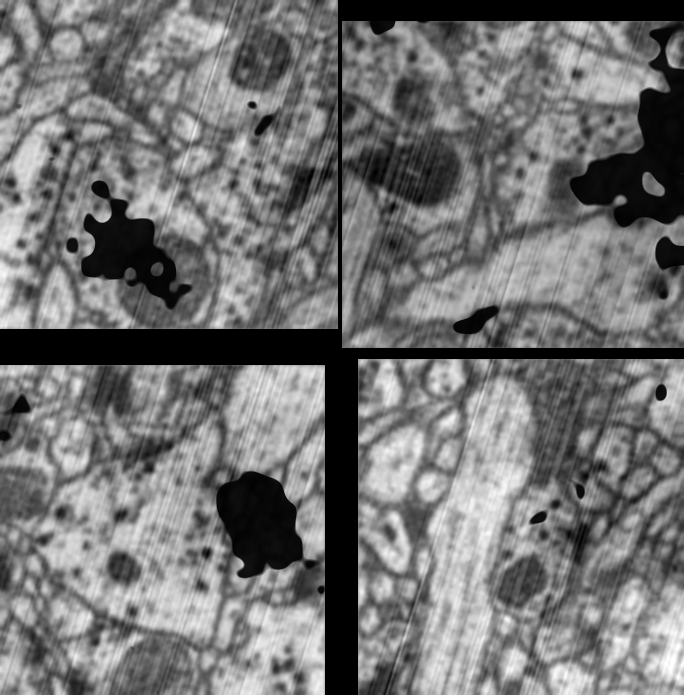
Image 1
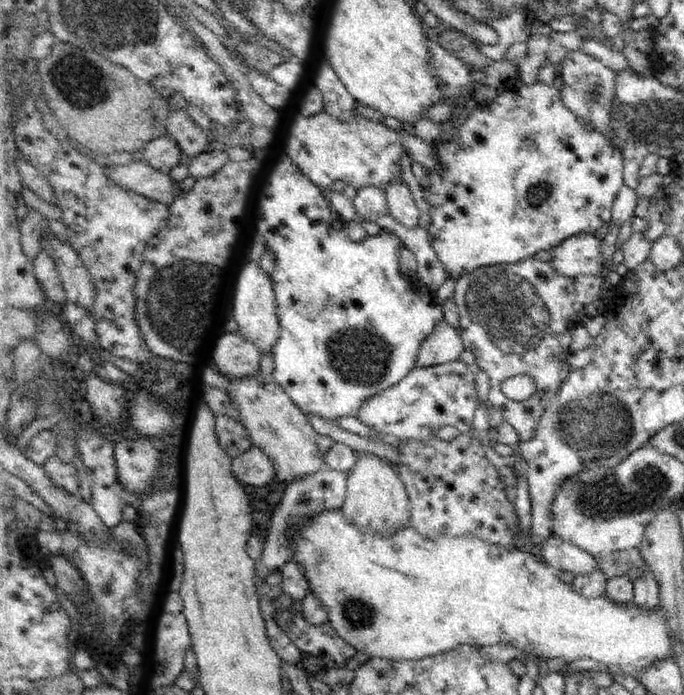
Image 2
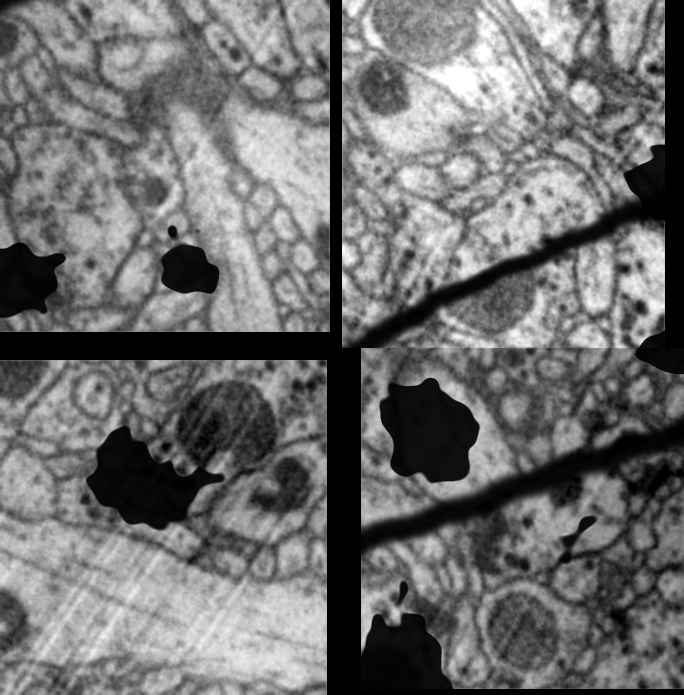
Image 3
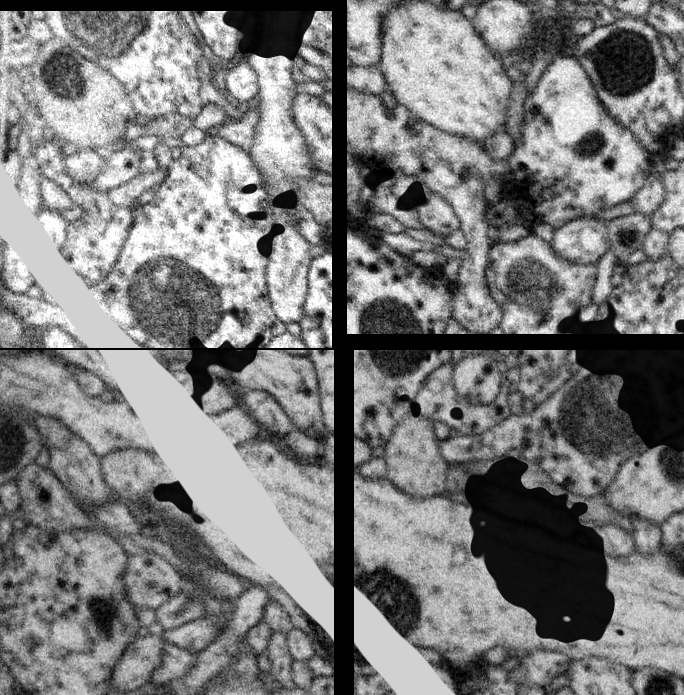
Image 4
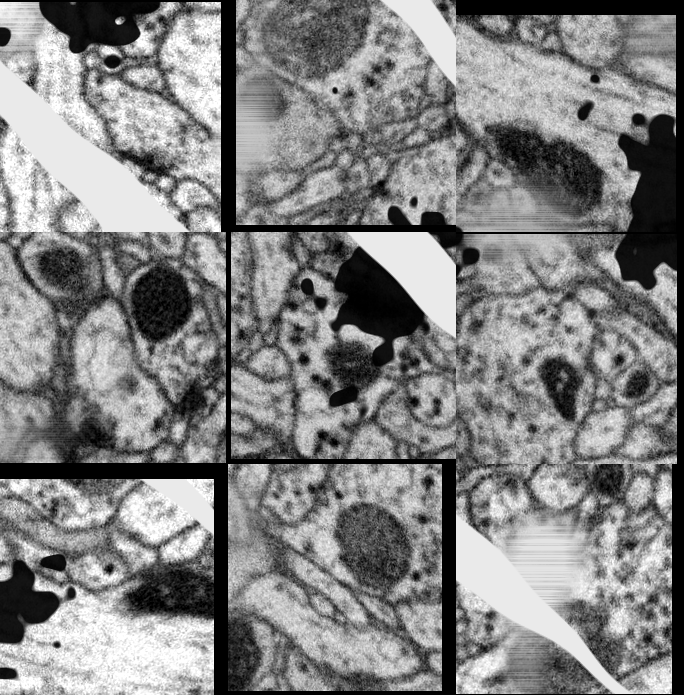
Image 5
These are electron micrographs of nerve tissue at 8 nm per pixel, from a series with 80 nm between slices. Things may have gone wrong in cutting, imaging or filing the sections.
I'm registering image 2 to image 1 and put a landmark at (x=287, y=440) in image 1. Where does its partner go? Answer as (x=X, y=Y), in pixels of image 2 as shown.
(x=348, y=67)

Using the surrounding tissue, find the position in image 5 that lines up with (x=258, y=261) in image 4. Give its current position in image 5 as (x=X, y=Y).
(x=239, y=275)

